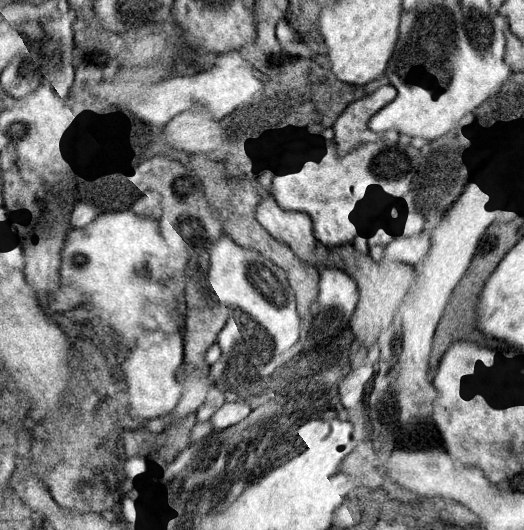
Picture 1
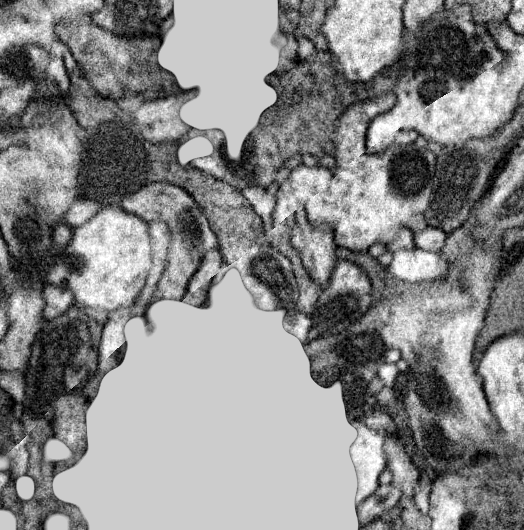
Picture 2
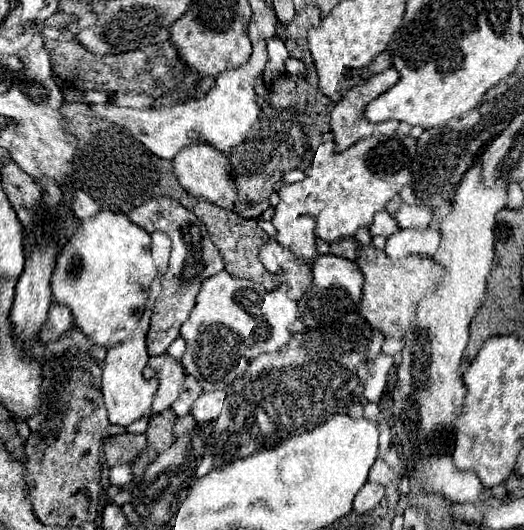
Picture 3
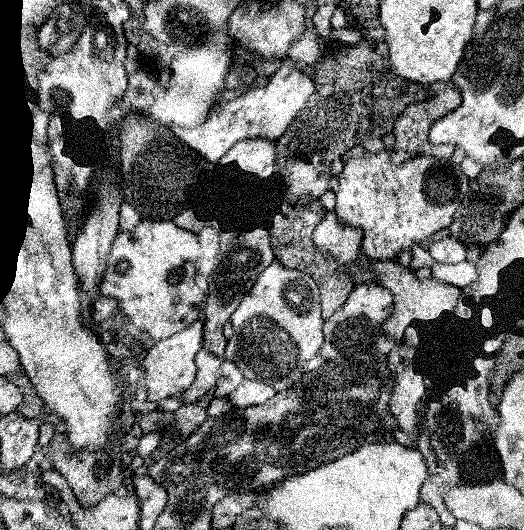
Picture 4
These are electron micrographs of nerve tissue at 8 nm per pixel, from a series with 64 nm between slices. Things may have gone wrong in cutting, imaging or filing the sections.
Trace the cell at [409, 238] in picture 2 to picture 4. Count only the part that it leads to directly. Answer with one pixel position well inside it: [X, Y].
[421, 258]

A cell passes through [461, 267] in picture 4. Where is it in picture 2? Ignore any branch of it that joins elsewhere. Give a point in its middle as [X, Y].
[408, 266]

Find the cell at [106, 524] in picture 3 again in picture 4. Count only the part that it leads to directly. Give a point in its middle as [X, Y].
[152, 498]

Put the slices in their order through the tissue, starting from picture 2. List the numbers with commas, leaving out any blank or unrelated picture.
2, 3, 1, 4

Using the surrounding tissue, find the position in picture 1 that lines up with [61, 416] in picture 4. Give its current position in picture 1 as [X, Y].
[37, 419]

